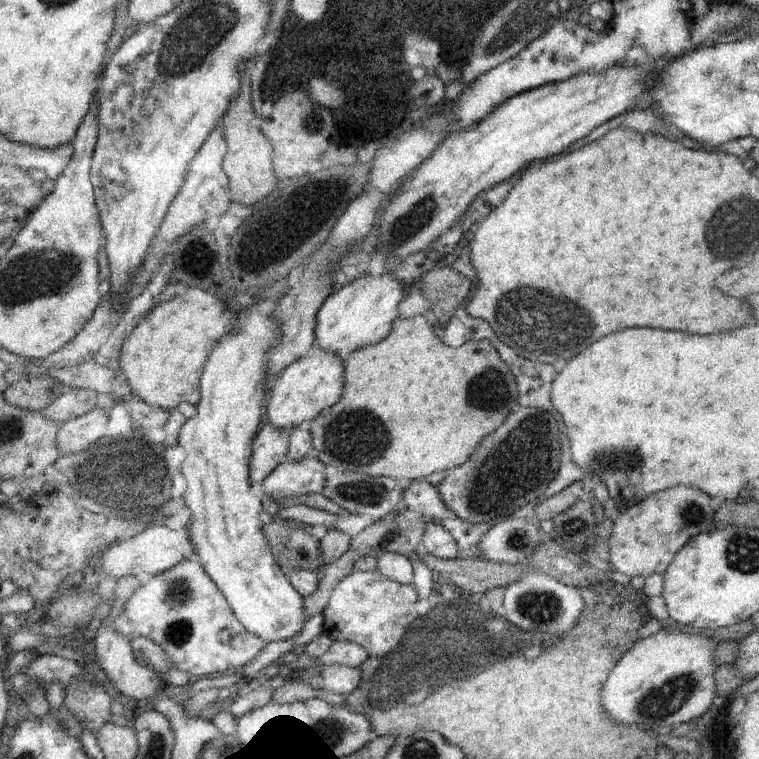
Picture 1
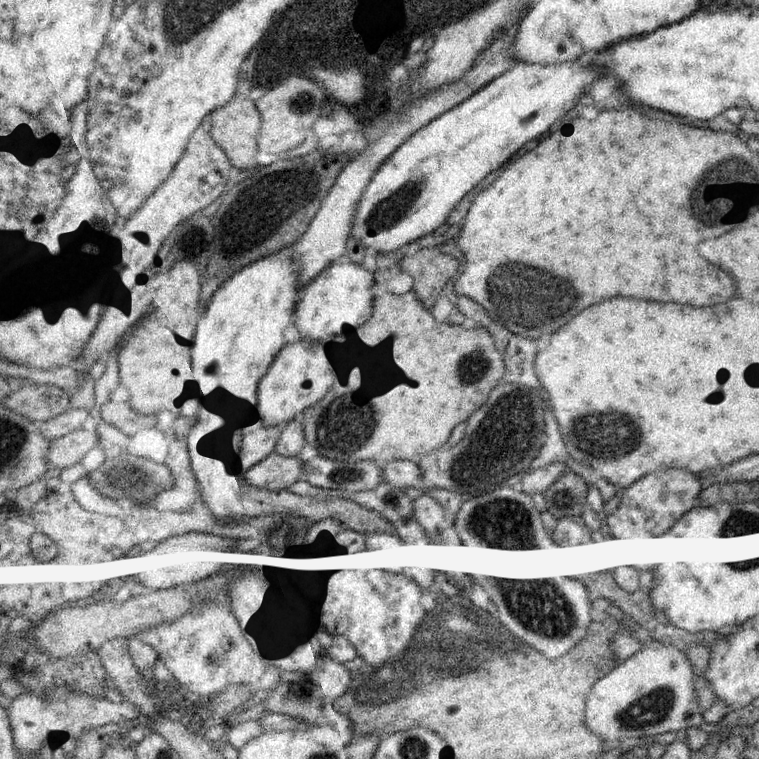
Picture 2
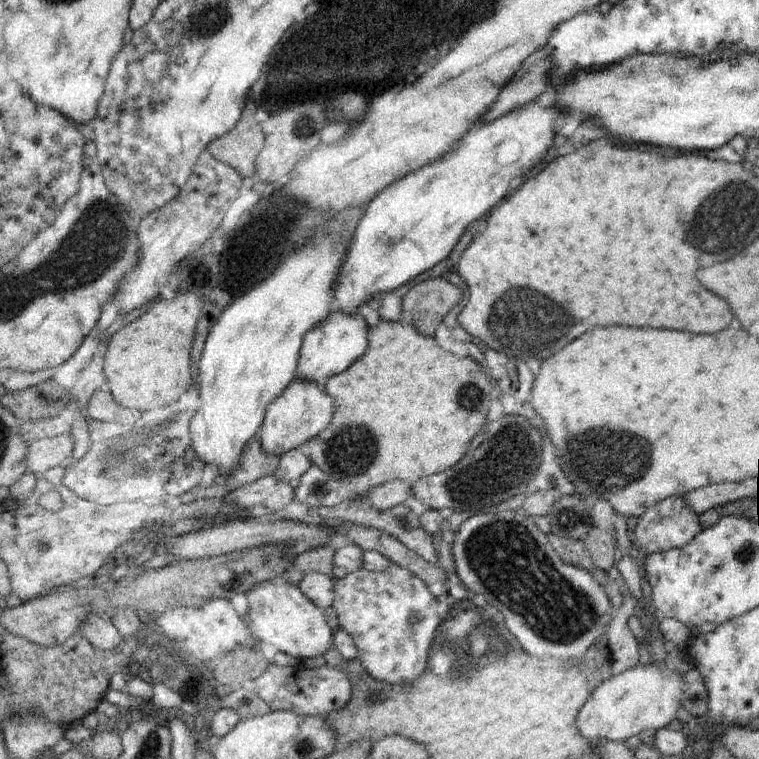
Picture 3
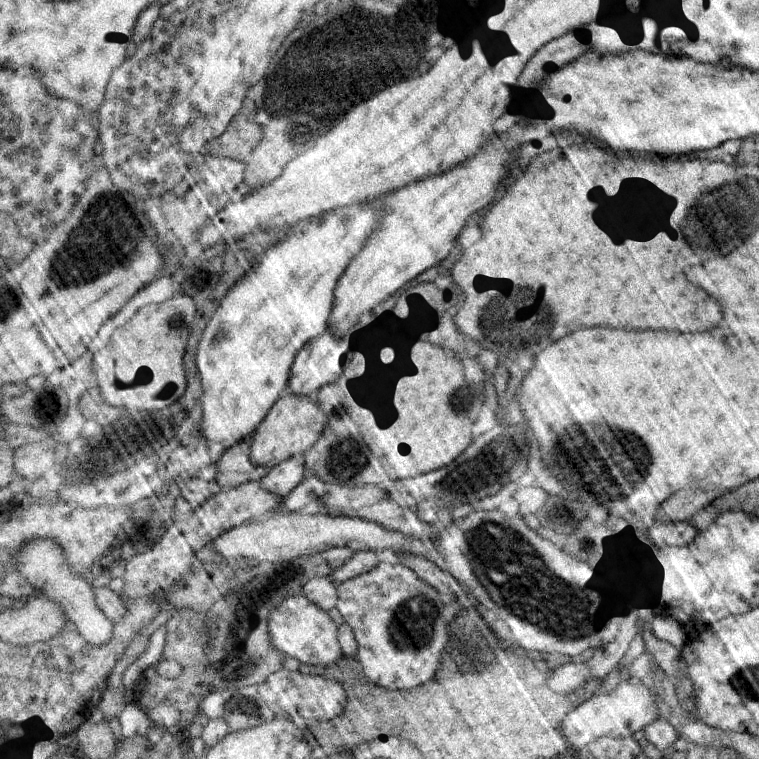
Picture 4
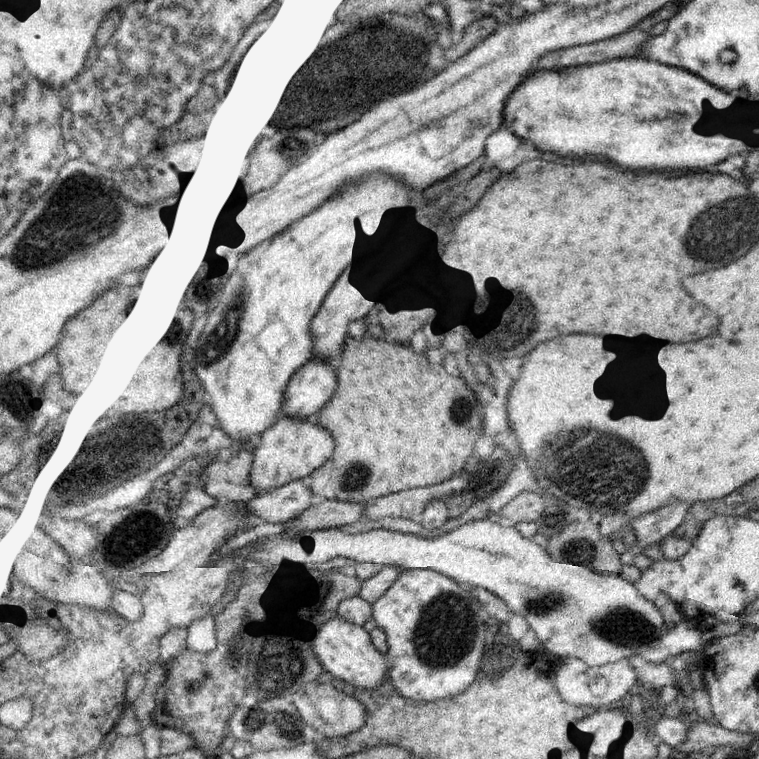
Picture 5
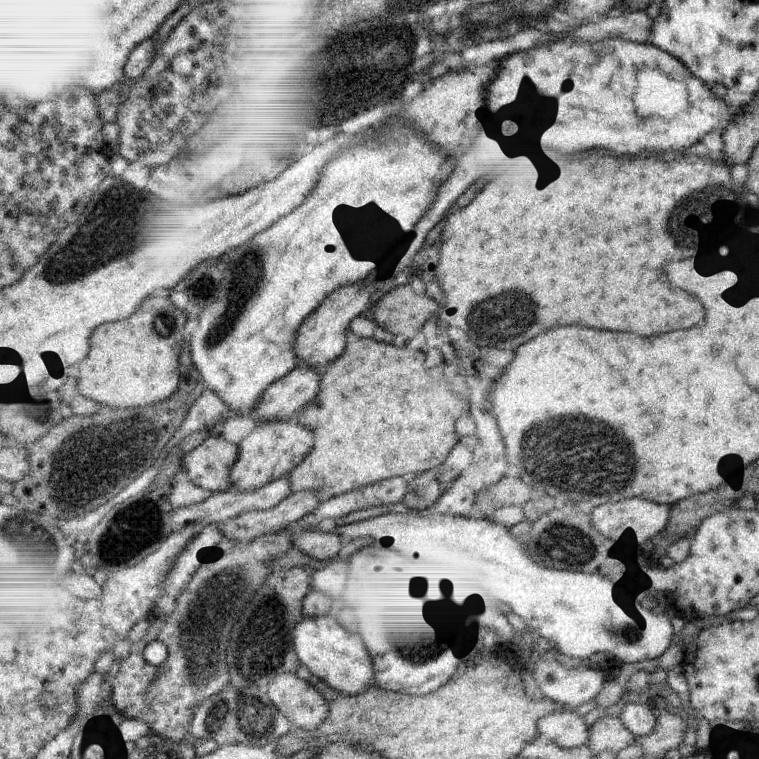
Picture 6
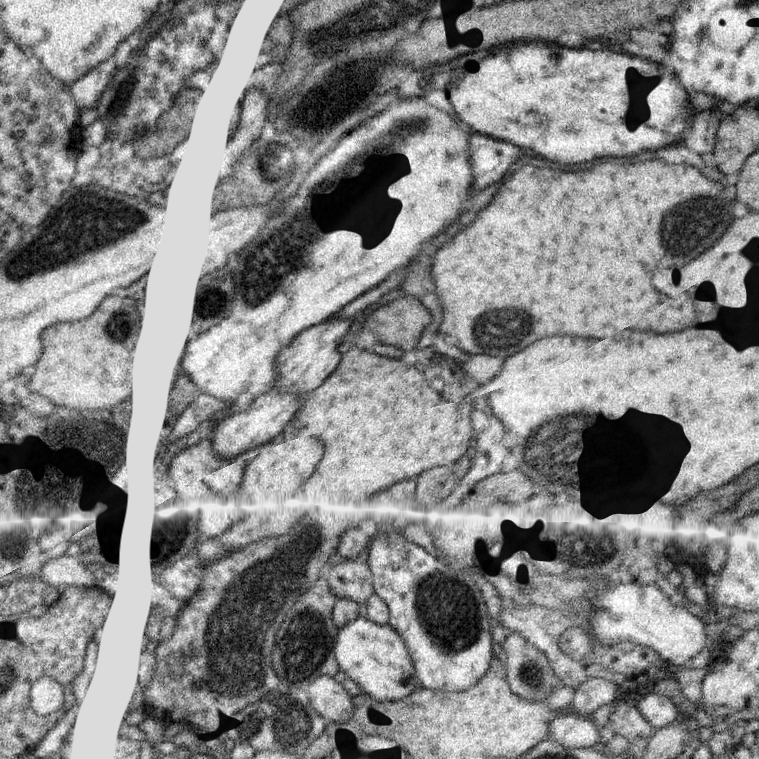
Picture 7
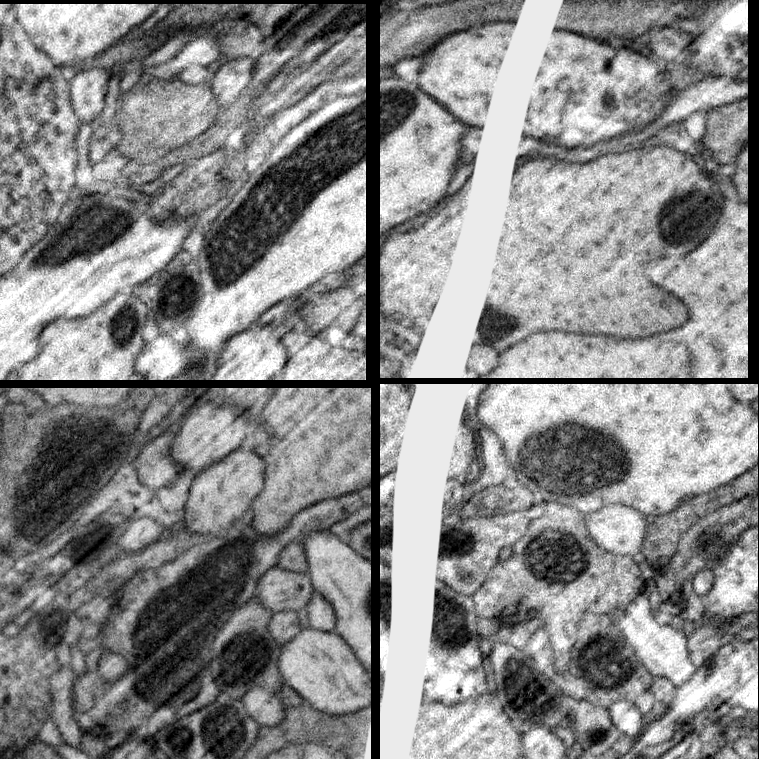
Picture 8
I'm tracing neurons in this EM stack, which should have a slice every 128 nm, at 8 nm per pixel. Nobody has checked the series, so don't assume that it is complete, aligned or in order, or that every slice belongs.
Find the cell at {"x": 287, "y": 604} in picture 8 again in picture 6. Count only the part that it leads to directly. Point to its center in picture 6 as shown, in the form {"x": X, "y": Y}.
{"x": 332, "y": 580}

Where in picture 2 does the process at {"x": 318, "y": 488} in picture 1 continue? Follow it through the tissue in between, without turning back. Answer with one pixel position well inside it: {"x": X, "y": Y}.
{"x": 277, "y": 474}

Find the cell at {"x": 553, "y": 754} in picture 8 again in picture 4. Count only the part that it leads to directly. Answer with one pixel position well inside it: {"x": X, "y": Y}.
{"x": 632, "y": 706}

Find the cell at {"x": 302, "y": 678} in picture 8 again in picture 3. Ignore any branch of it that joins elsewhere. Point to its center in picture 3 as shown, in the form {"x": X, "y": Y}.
{"x": 280, "y": 614}

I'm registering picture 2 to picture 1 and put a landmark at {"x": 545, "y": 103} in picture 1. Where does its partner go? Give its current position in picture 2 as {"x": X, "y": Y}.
{"x": 538, "y": 77}

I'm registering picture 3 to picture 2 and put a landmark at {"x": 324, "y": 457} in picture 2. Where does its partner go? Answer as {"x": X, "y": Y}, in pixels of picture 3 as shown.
{"x": 330, "y": 474}

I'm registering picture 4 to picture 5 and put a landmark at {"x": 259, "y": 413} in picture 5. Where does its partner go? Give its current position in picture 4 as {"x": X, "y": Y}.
{"x": 253, "y": 402}

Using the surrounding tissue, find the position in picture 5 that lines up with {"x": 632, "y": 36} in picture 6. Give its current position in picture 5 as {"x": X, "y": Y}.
{"x": 649, "y": 53}

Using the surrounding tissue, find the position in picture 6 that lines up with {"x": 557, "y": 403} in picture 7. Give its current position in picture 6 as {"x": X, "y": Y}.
{"x": 536, "y": 405}

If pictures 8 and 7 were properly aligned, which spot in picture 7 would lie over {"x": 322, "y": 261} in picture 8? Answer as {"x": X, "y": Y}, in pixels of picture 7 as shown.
{"x": 370, "y": 274}

